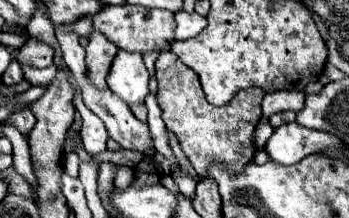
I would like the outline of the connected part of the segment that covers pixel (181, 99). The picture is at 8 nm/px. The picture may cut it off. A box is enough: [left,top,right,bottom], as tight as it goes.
[155,51,263,179]

